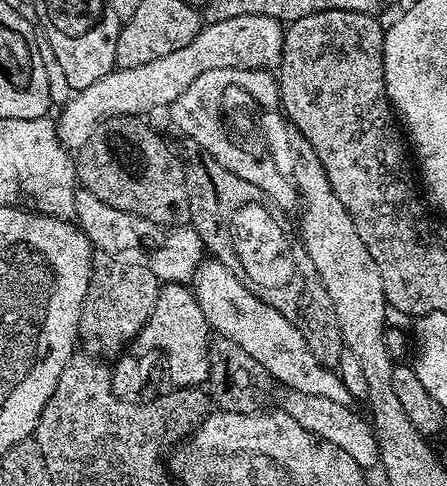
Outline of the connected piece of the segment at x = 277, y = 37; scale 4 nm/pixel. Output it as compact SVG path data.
M239 16L238 18L226 18L226 22L214 22L204 24L198 35L186 46L178 50L170 50L170 54L162 54L154 58L154 62L146 62L142 66L133 68L121 68L107 72L102 78L98 78L90 86L79 89L76 96L60 112L60 120L55 121L56 136L60 143L69 150L78 150L86 142L88 133L94 124L106 120L110 116L143 117L143 112L148 112L152 107L160 108L170 106L198 74L215 68L262 68L272 70L279 65L282 46L284 45L284 28L281 21L269 16Z

